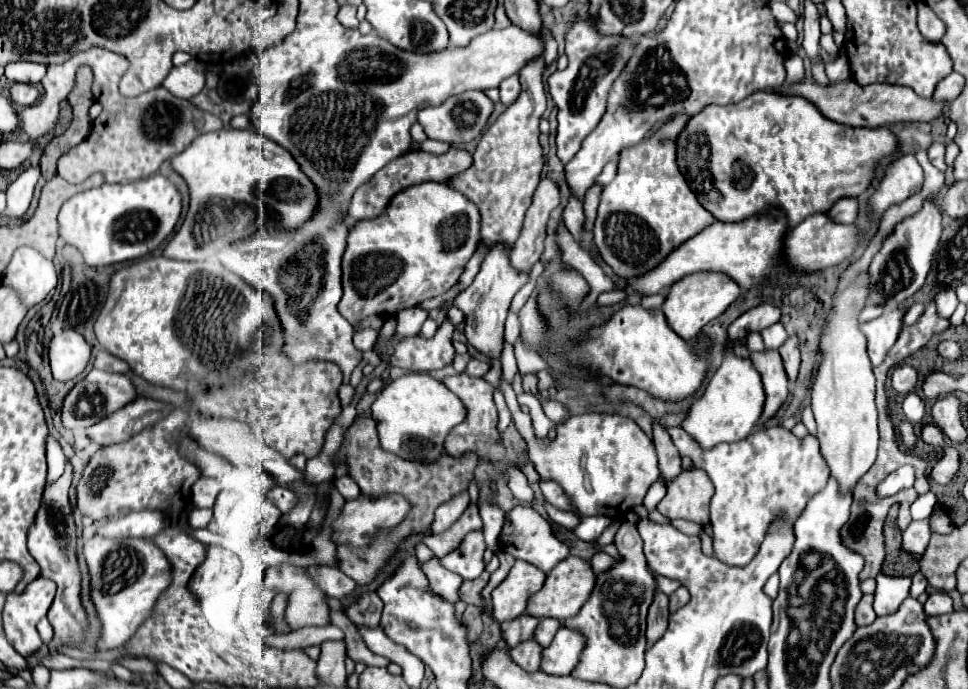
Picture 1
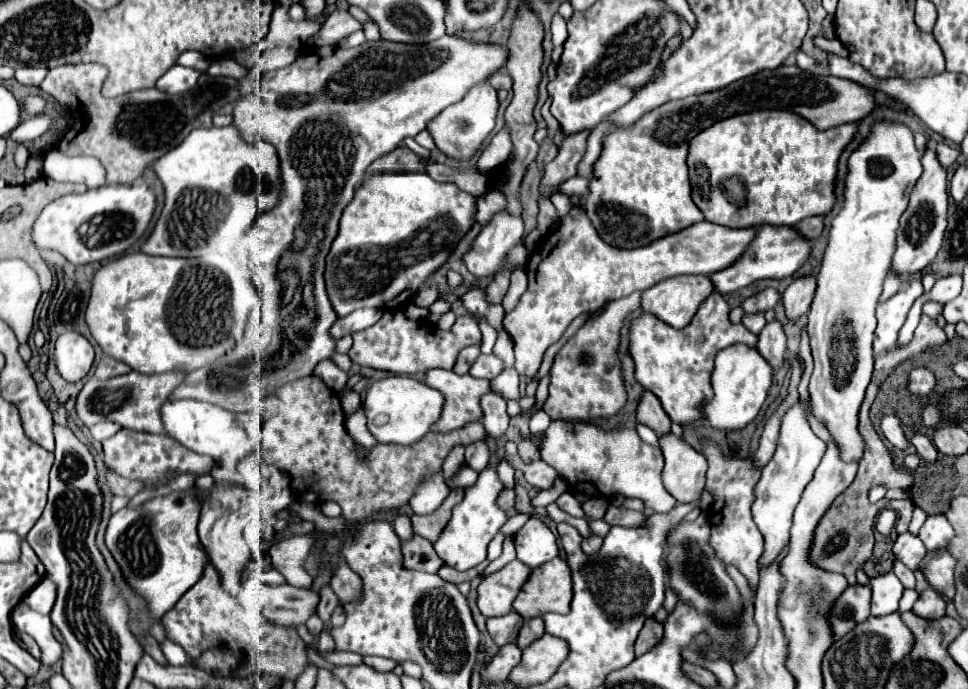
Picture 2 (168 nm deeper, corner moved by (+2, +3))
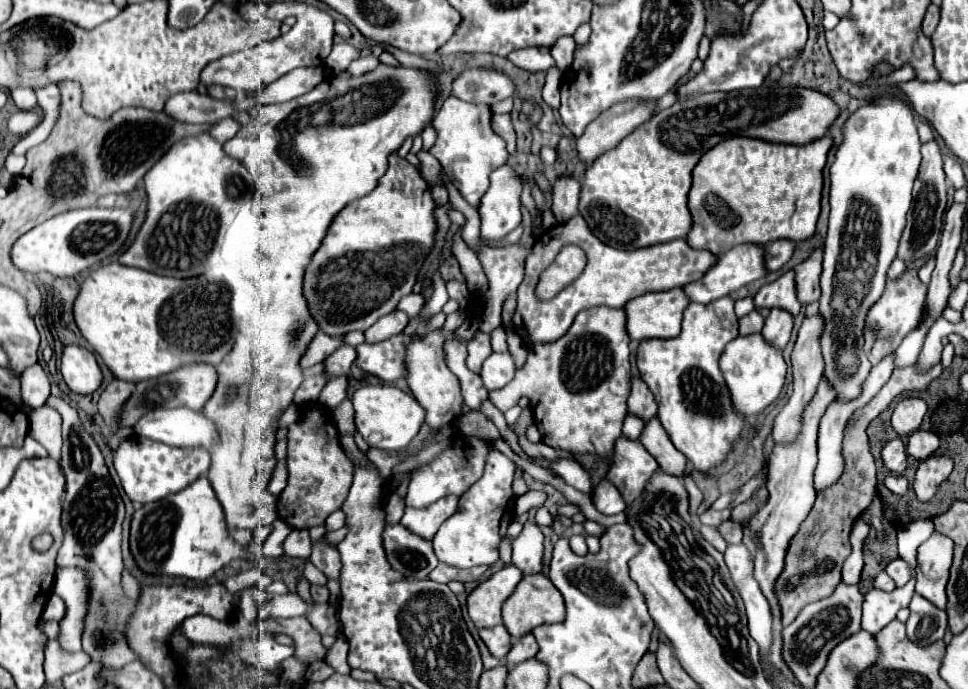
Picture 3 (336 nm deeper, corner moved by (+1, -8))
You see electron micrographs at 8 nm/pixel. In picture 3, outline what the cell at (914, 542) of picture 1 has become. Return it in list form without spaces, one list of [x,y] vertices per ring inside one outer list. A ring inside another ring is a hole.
[[[900,558],[892,560],[892,562],[886,566],[884,572],[894,580],[894,584],[896,584],[898,588],[902,588],[902,586],[910,580],[910,568],[908,568],[908,564],[906,564],[904,560],[900,560]]]

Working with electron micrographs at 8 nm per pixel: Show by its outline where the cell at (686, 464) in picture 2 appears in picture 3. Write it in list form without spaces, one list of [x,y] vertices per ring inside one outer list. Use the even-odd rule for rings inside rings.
[[[650,418],[644,424],[644,430],[640,434],[640,442],[656,458],[662,472],[676,474],[676,476],[684,474],[688,460],[684,454],[676,452],[674,444],[670,442],[670,438],[668,438],[668,434],[658,418]]]

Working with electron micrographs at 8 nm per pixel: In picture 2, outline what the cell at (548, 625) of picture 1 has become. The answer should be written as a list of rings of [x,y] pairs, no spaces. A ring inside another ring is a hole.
[[[541,617],[527,619],[527,621],[525,621],[525,625],[523,625],[523,627],[521,627],[521,631],[519,631],[517,645],[525,649],[525,647],[529,647],[533,641],[537,641],[543,633],[545,633],[545,627],[543,627],[543,619],[541,619]]]

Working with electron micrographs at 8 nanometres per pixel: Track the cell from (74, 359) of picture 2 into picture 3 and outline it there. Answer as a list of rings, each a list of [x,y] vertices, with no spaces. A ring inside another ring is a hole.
[[[66,346],[60,362],[60,372],[68,388],[76,394],[92,394],[102,384],[102,370],[94,354],[82,346]]]

